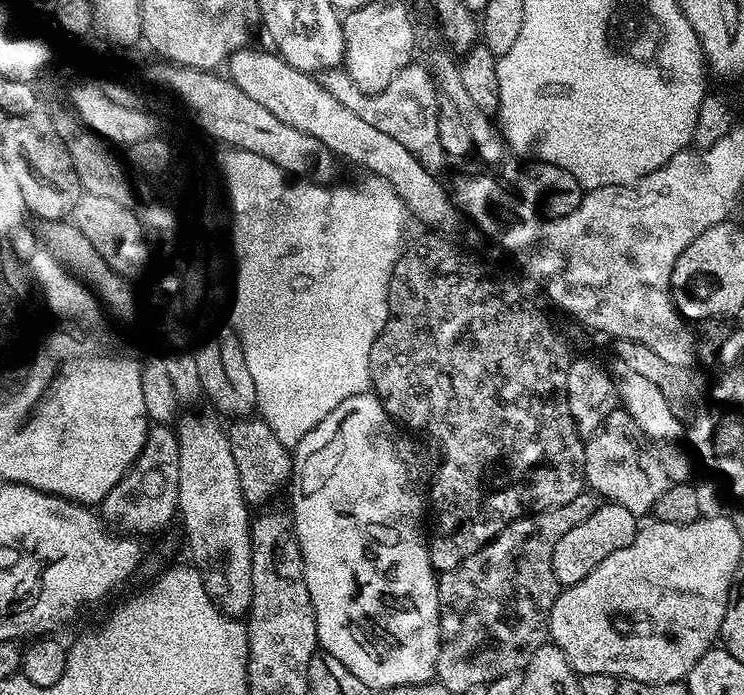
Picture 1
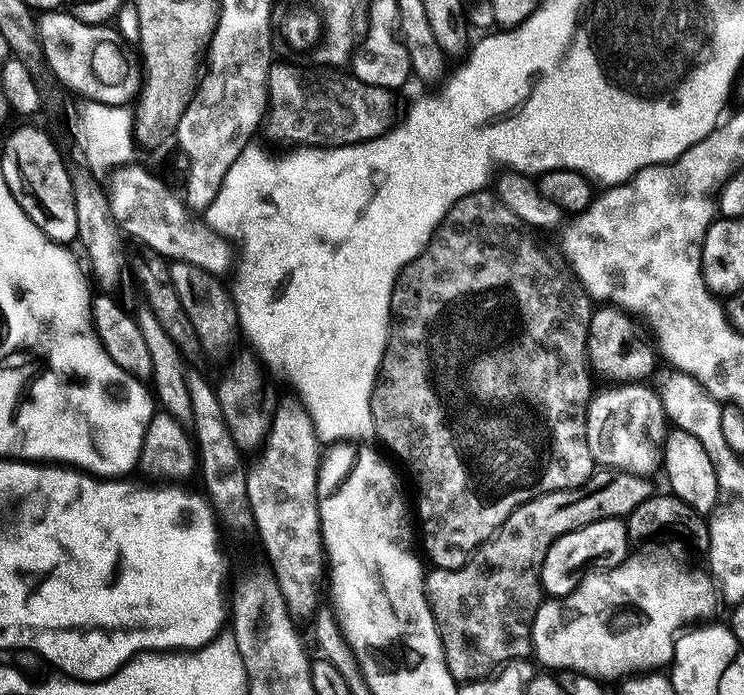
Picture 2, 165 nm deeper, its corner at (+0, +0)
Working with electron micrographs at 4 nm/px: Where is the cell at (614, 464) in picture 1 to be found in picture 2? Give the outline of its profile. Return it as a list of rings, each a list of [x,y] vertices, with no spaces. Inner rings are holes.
[[[644,382],[608,386],[605,392],[597,391],[588,403],[586,442],[597,465],[608,470],[629,472],[635,476],[651,477],[652,471],[662,464],[662,448],[652,441],[648,427],[662,420],[664,407],[655,387]]]

